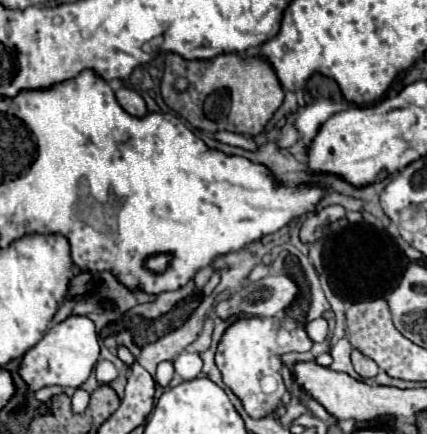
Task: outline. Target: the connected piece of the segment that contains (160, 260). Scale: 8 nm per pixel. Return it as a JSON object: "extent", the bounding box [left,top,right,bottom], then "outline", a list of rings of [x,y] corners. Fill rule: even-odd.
{"extent":[144,253,172,273],"outline":[[[156,253],[156,255],[150,255],[150,257],[144,261],[144,267],[146,267],[148,271],[152,271],[152,273],[162,273],[162,271],[168,267],[170,259],[172,259],[170,253]]]}

